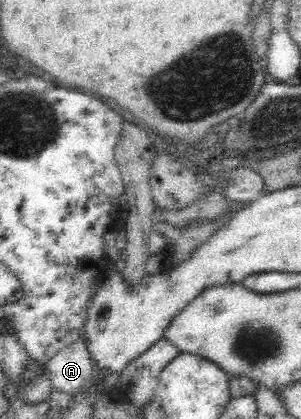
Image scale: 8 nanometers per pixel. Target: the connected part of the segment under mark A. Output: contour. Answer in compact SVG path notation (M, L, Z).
M74 342L46 363L46 372L54 390L72 395L90 390L92 364L87 346L83 342Z

